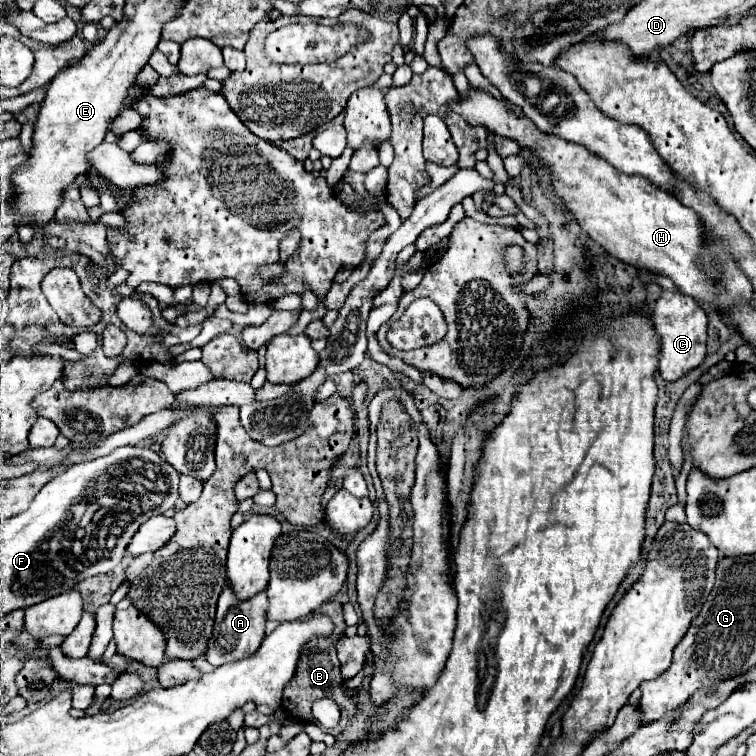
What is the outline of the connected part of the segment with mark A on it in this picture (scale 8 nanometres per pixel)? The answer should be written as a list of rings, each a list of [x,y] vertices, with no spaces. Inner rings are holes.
[[[228,584],[220,598],[218,598],[218,612],[216,612],[216,624],[214,624],[214,632],[212,632],[212,640],[208,642],[208,650],[204,654],[204,658],[212,664],[212,666],[220,666],[232,660],[240,660],[246,658],[250,654],[254,654],[264,638],[264,622],[266,622],[266,608],[268,608],[268,598],[266,592],[258,592],[256,596],[248,598],[248,600],[238,600],[232,586]]]

